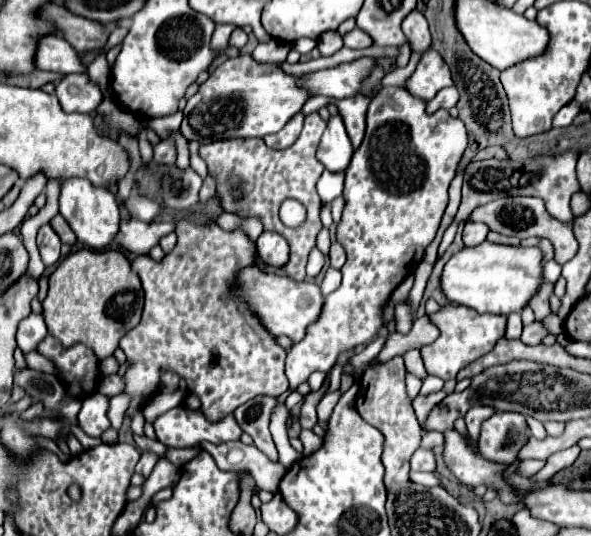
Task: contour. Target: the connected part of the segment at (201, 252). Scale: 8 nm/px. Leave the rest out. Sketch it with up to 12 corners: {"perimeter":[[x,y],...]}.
{"perimeter":[[183,219],[138,255],[141,323],[121,339],[131,419],[163,373],[209,421],[289,389],[287,351],[233,295],[243,229]]}

